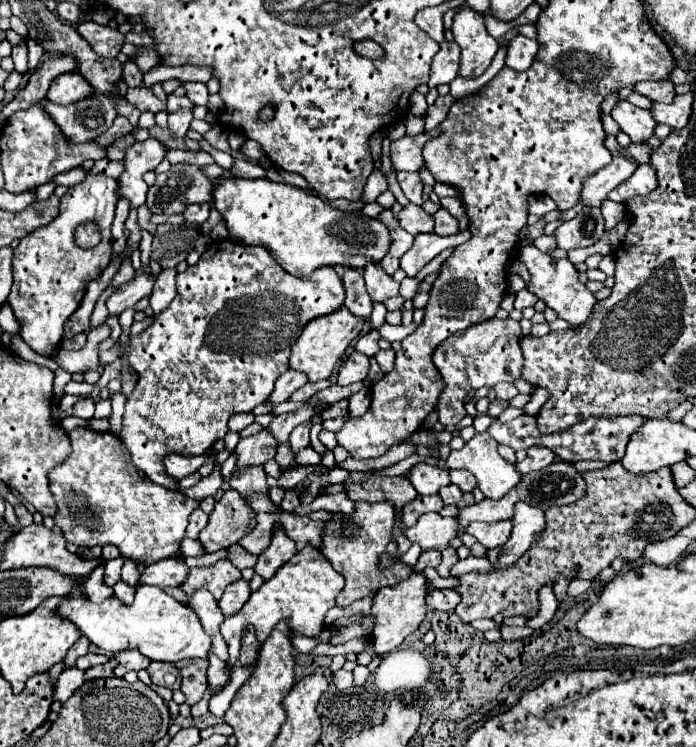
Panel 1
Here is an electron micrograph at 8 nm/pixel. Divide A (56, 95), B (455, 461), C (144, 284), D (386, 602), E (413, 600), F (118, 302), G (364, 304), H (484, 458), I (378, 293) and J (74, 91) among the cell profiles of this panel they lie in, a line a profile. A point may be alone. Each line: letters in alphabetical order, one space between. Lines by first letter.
A J
B H
C F
D E
G
I

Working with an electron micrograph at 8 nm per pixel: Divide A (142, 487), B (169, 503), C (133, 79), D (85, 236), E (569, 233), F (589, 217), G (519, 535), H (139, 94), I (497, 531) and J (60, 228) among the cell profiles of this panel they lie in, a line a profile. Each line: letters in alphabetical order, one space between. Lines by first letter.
A B
C
D
E F
G
H
I
J

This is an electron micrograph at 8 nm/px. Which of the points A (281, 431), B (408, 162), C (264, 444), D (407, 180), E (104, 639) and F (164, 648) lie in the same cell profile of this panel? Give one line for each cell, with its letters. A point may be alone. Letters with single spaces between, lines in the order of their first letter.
A
B
C
D
E F

